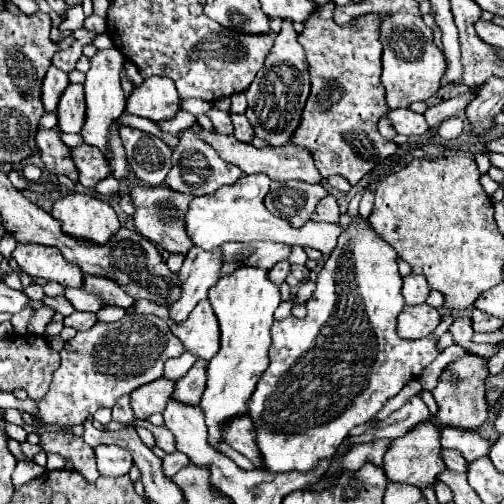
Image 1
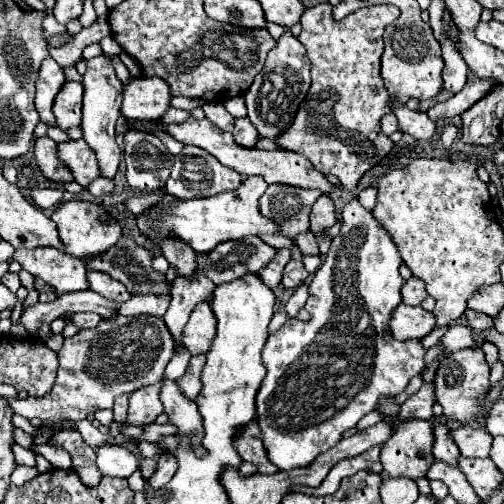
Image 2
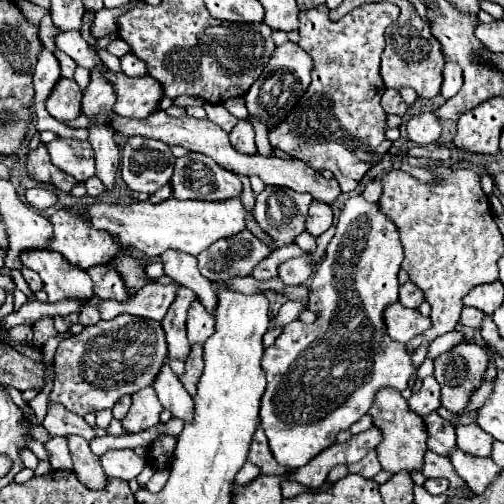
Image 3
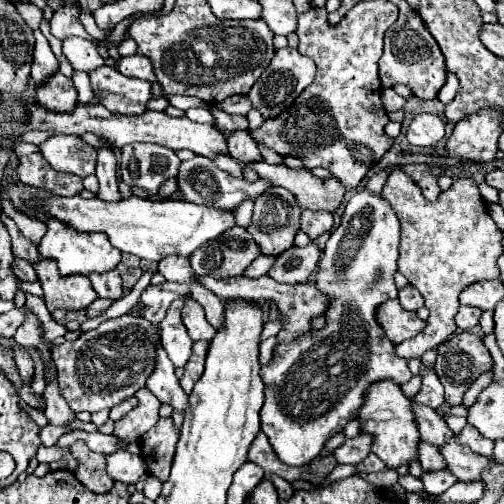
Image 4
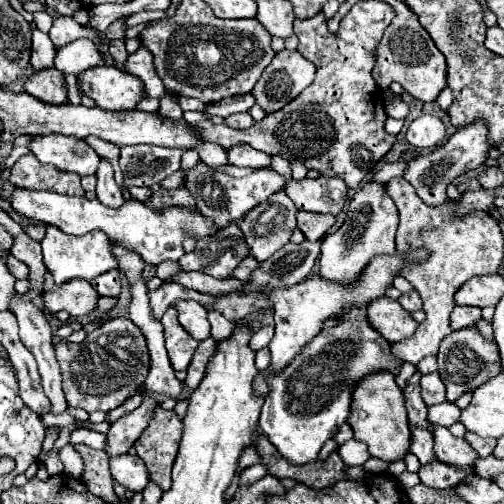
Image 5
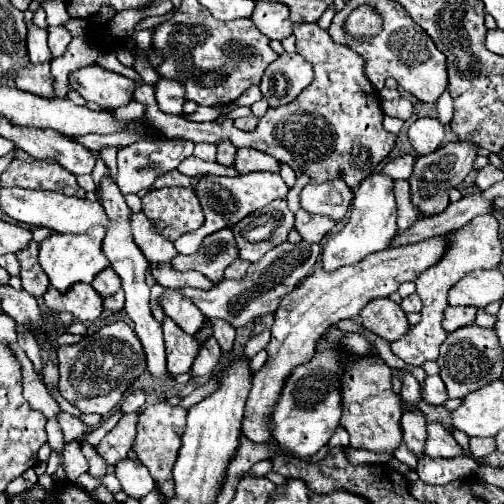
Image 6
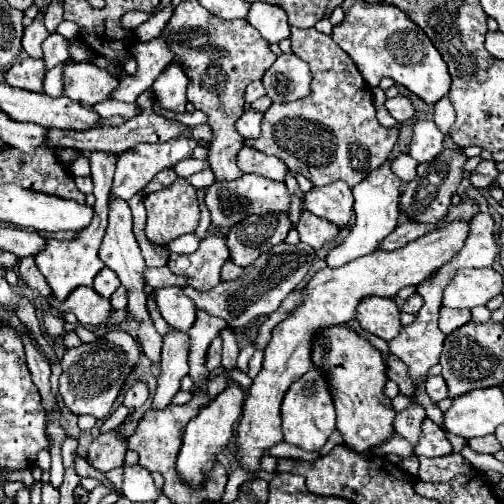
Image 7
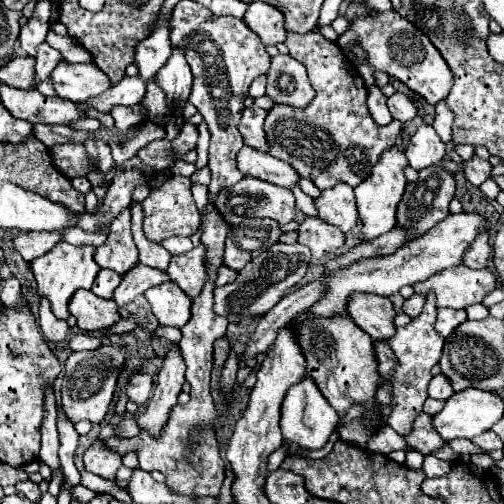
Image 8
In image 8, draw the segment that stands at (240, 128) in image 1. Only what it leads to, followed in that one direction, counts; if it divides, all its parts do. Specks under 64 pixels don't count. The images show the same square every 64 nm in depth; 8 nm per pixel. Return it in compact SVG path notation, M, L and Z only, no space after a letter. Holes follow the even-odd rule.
M244 146L238 152L238 170L244 176L254 176L284 188L290 188L292 184L298 184L298 172L284 160L278 160L270 154L264 154L260 150Z

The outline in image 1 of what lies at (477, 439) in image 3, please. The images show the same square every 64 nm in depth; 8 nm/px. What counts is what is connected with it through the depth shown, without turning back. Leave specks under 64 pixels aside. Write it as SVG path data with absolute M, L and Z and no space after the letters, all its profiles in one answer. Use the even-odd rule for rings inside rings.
M442 428L442 446L458 450L468 462L478 460L480 456L488 454L488 442L474 430L464 428Z

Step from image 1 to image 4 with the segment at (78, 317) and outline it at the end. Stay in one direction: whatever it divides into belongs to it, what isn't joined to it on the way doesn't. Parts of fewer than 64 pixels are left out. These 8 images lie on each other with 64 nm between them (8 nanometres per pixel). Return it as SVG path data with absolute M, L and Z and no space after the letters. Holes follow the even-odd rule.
M96 298L84 312L86 312L86 316L88 318L98 318L106 308L110 308L110 304L112 304L112 300L104 300L104 298Z

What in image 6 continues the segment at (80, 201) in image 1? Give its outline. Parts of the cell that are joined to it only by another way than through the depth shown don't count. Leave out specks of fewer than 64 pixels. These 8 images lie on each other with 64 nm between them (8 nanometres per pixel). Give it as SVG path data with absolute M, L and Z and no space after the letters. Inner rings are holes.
M90 228L84 234L58 234L52 232L40 244L40 264L50 278L50 284L60 292L66 292L76 282L90 284L96 274L110 266L110 260L102 252L102 240L106 236L105 228Z

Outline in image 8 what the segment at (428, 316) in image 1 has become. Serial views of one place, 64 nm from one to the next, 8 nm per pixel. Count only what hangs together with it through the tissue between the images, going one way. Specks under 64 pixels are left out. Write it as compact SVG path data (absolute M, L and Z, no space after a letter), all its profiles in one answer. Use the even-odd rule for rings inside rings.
M376 294L352 296L350 316L374 340L390 340L396 334L394 326L396 312L390 298Z

